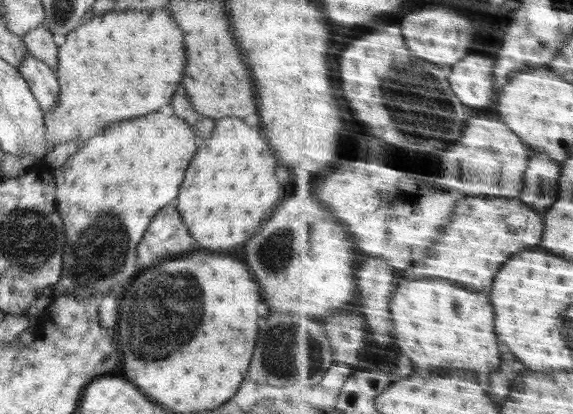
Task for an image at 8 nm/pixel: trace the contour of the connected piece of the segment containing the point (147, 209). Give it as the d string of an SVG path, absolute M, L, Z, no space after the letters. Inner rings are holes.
M160 111L119 121L105 127L99 134L82 142L77 152L58 170L54 170L56 183L55 203L65 226L65 248L61 279L53 287L54 296L75 295L77 299L103 296L115 284L126 284L137 275L137 247L159 208L167 206L179 196L187 168L197 153L200 139L195 129L177 115L165 116Z

